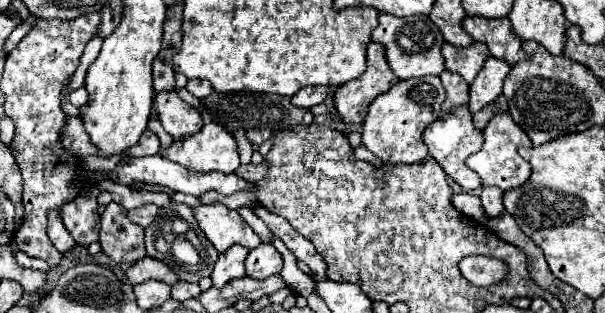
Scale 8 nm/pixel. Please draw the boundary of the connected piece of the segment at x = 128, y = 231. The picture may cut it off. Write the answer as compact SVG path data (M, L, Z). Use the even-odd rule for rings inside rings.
M118 203L106 205L100 223L100 245L110 259L116 263L136 263L146 255L144 229L128 221L124 207Z

